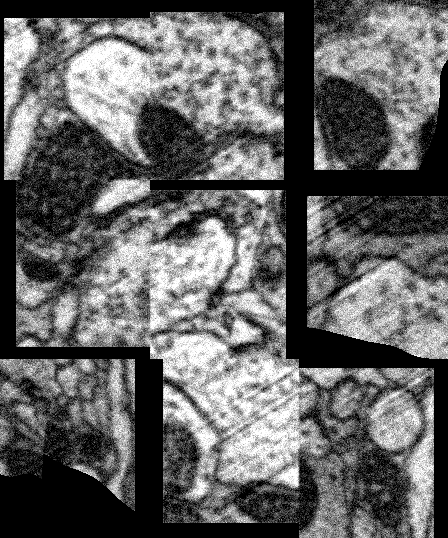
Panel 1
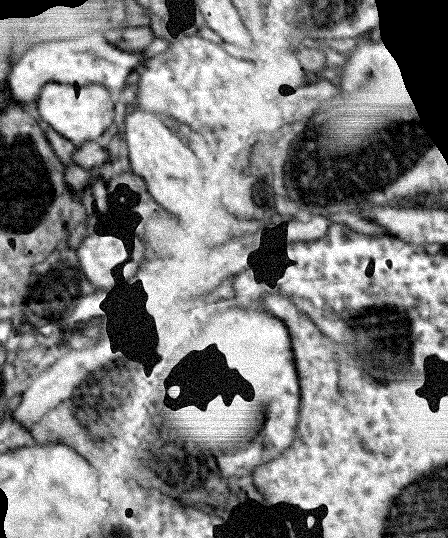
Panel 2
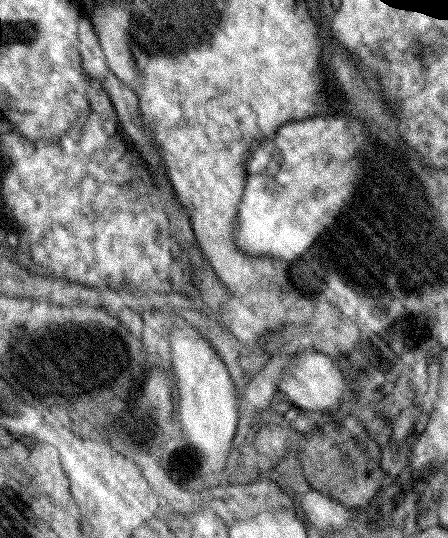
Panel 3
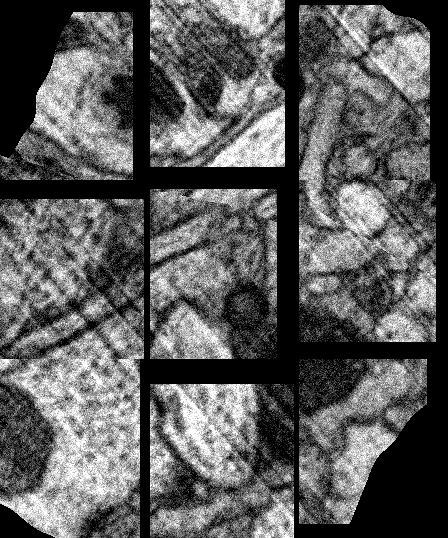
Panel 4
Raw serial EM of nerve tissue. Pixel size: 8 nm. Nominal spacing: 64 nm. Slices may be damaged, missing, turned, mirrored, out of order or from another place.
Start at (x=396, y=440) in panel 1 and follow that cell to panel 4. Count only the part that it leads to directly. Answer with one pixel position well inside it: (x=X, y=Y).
(x=362, y=209)

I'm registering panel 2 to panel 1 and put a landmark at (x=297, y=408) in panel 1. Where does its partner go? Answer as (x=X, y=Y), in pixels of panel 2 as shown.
(x=364, y=489)

